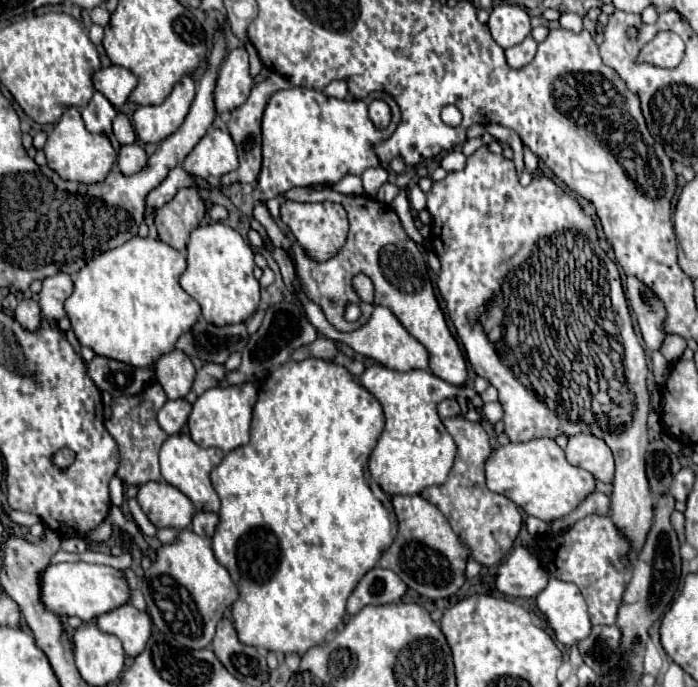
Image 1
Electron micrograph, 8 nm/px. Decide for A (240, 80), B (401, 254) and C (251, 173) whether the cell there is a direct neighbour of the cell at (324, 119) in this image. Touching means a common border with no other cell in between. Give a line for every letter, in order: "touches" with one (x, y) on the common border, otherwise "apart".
A: apart
B: touches (288, 190)
C: touches (269, 99)

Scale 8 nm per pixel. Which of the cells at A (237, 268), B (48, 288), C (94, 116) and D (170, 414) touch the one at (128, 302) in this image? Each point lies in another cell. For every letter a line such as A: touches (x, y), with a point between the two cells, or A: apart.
A: touches (185, 290)
B: touches (68, 296)
C: apart
D: apart

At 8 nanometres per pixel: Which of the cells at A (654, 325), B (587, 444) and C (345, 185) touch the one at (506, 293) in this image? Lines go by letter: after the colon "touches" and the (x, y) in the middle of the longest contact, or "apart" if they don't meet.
A: touches (633, 316)
B: touches (613, 458)
C: apart

